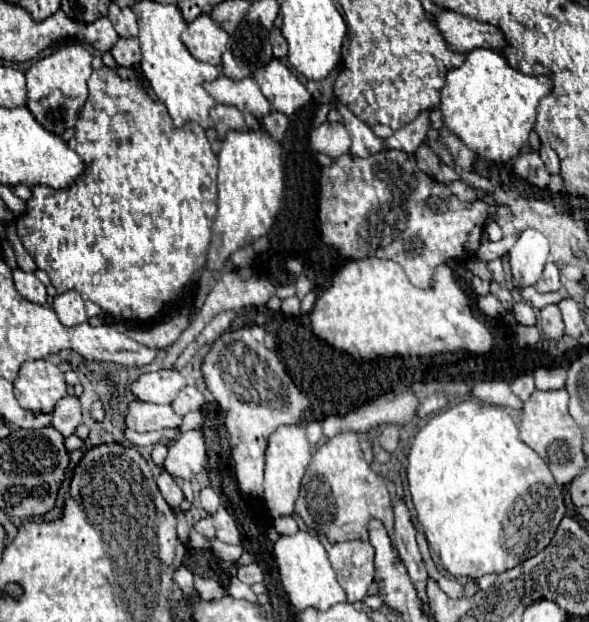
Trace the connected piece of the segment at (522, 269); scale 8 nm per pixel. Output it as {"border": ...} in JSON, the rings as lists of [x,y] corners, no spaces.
{"border":[[[527,228],[521,232],[515,246],[509,250],[509,256],[513,284],[533,286],[541,278],[543,266],[549,260],[549,242],[541,232]]]}

